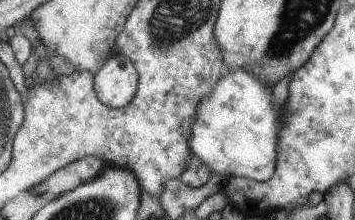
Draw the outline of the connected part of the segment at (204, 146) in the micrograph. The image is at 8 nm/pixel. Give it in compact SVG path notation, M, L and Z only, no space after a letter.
M236 67L228 73L223 72L218 78L217 85L210 91L210 95L206 95L202 103L198 103L197 115L190 134L189 149L198 159L209 165L212 174L240 176L256 182L266 181L272 177L276 169L277 134L281 129L280 111L283 109L272 101L272 88L256 75L244 71L242 67Z

